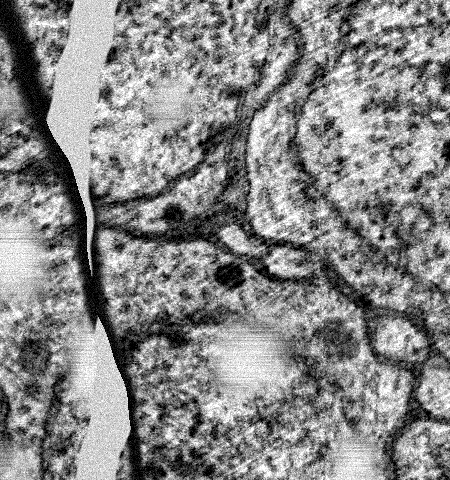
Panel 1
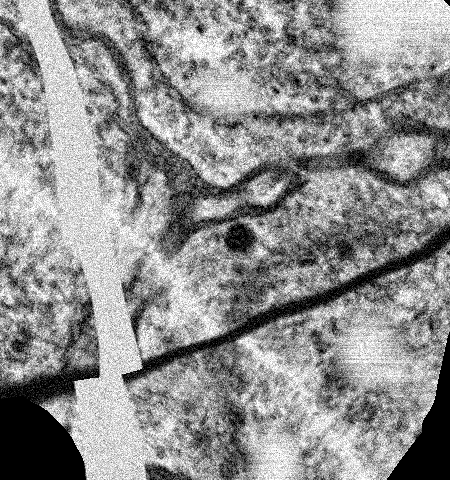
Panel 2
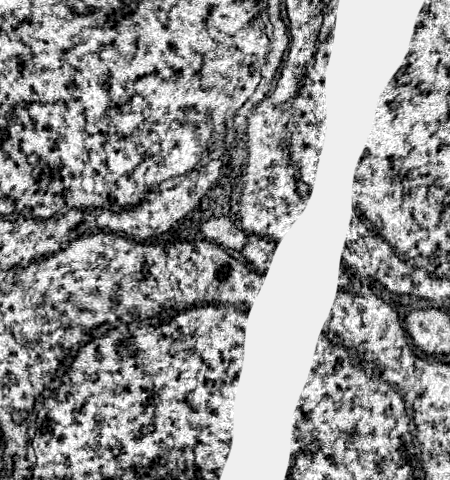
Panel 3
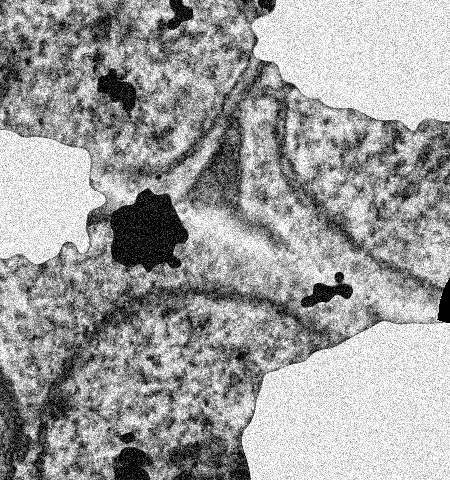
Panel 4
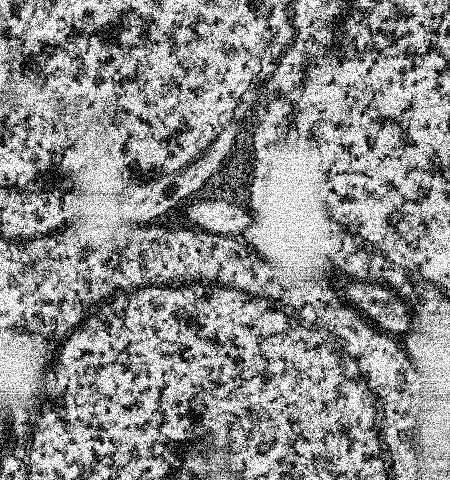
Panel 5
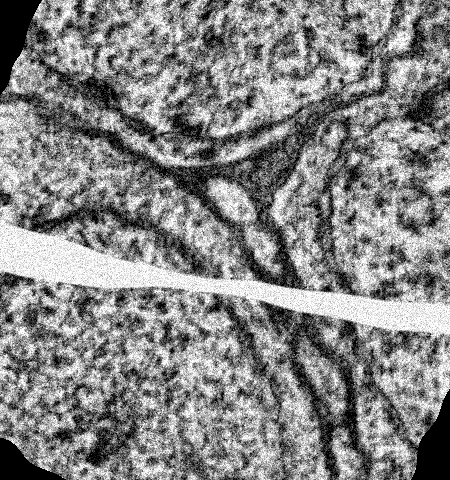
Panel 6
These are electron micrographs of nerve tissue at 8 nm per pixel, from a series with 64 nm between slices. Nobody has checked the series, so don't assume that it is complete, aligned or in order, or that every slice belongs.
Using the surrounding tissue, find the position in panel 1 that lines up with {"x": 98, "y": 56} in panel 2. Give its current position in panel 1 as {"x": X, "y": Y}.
{"x": 285, "y": 44}

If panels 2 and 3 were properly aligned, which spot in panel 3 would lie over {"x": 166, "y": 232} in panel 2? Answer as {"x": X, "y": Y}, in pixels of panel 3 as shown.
{"x": 186, "y": 220}

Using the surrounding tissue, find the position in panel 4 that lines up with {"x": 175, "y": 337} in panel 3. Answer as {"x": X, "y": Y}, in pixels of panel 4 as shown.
{"x": 183, "y": 328}

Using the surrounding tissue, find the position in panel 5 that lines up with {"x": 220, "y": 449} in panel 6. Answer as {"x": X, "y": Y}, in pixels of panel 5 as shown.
{"x": 314, "y": 409}

